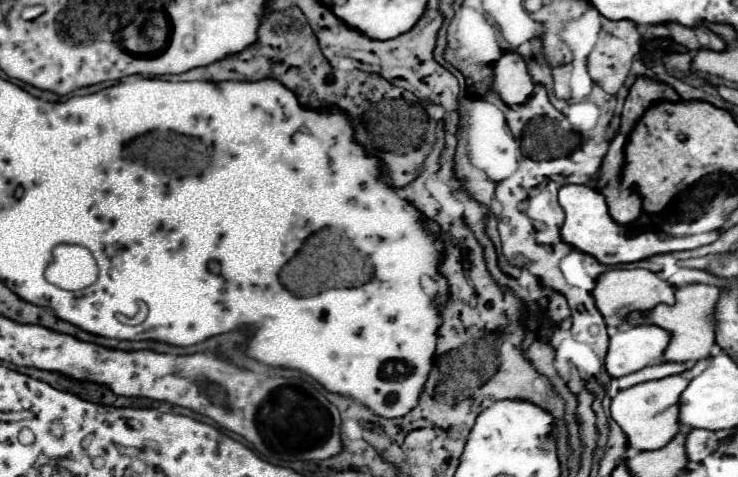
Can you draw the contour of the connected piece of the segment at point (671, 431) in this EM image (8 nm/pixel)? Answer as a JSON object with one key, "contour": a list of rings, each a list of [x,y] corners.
{"contour":[[[669,375],[657,381],[639,383],[635,387],[619,391],[611,401],[611,417],[621,425],[627,435],[629,447],[639,451],[665,447],[681,429],[679,423],[679,397],[687,389],[689,379],[685,375]]]}

